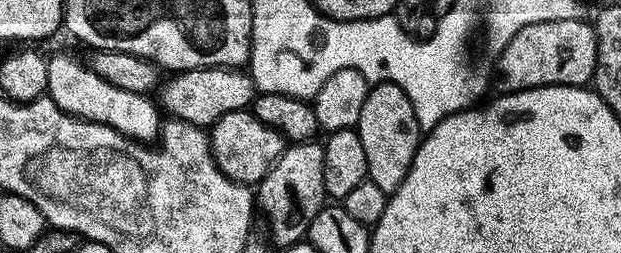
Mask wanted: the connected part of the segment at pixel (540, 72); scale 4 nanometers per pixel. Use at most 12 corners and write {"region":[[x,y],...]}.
{"region":[[589,20],[524,27],[497,54],[503,94],[594,80]]}

